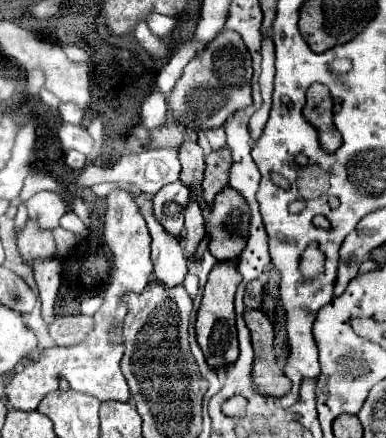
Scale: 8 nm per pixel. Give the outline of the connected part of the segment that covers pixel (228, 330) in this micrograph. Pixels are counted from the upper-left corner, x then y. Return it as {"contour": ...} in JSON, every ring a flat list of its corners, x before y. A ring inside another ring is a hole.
{"contour":[[217,263,213,271,209,273,205,291,203,291,203,301,197,311,197,321,195,321,195,333,197,333,197,343,205,355,205,361,211,369,227,367,229,363,235,363,239,355,237,347,237,329,235,329,235,311,233,311,233,299,237,285,241,283,241,275,237,273,235,263]]}

